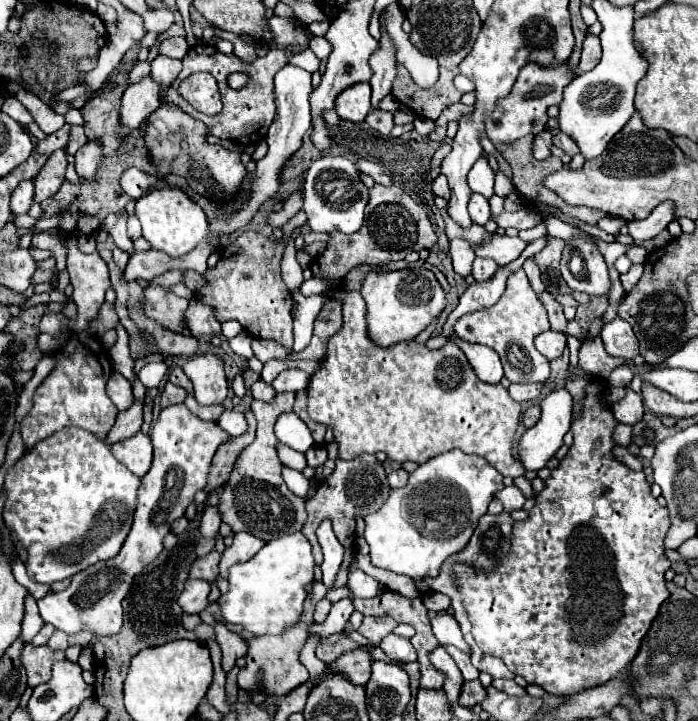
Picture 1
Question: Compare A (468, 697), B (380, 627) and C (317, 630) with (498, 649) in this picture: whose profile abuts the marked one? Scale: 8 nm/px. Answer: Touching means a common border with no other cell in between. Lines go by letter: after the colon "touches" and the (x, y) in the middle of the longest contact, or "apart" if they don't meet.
A: apart
B: apart
C: apart

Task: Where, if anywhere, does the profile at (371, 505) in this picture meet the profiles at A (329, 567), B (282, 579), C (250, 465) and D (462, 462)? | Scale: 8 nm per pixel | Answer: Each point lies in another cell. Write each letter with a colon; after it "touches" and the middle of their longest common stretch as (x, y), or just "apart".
A: touches (322, 549)
B: touches (311, 546)
C: touches (307, 515)
D: touches (382, 505)

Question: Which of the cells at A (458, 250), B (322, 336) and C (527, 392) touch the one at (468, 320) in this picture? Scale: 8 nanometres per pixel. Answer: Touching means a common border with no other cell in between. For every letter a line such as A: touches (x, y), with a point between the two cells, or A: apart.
A: apart
B: apart
C: touches (528, 383)

